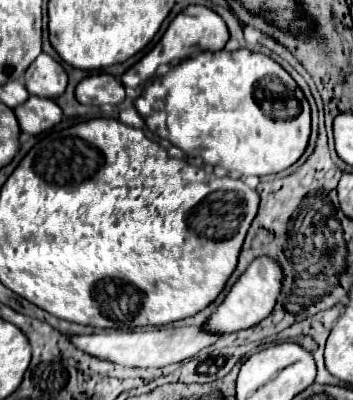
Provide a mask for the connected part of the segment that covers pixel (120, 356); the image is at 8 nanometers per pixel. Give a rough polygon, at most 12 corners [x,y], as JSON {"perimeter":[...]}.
{"perimeter":[[202,326],[72,336],[120,366],[164,368],[220,340]]}

